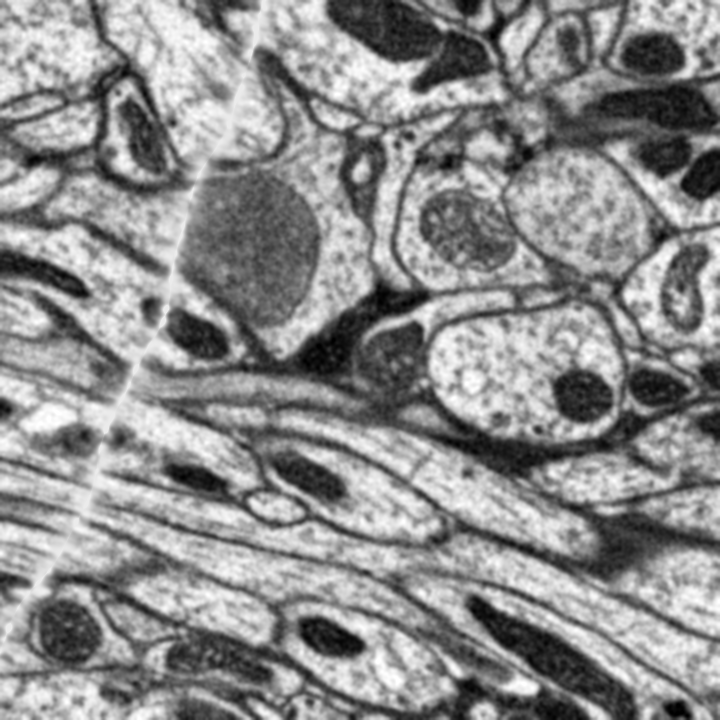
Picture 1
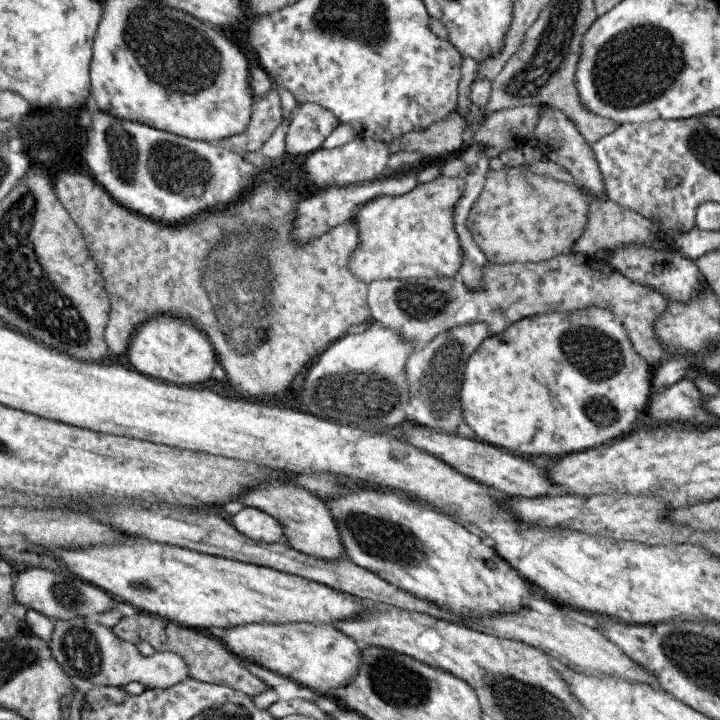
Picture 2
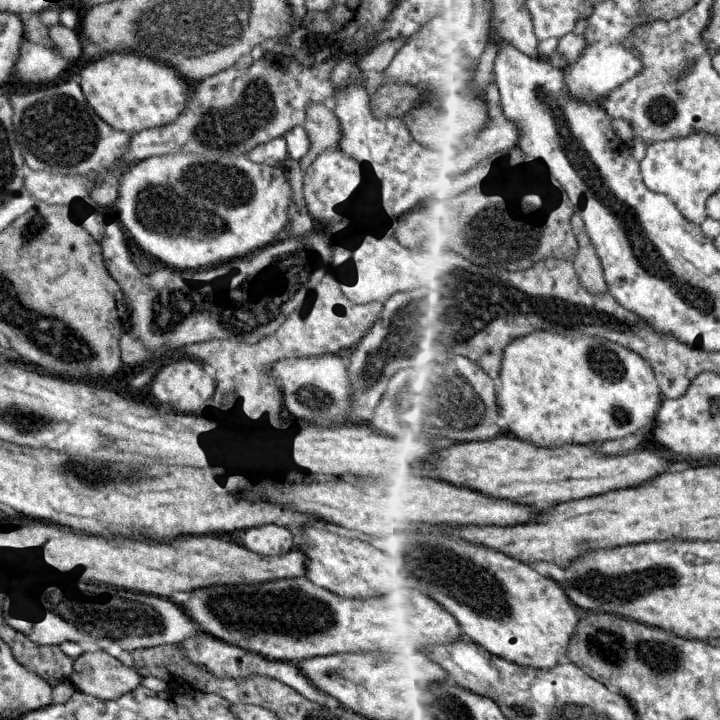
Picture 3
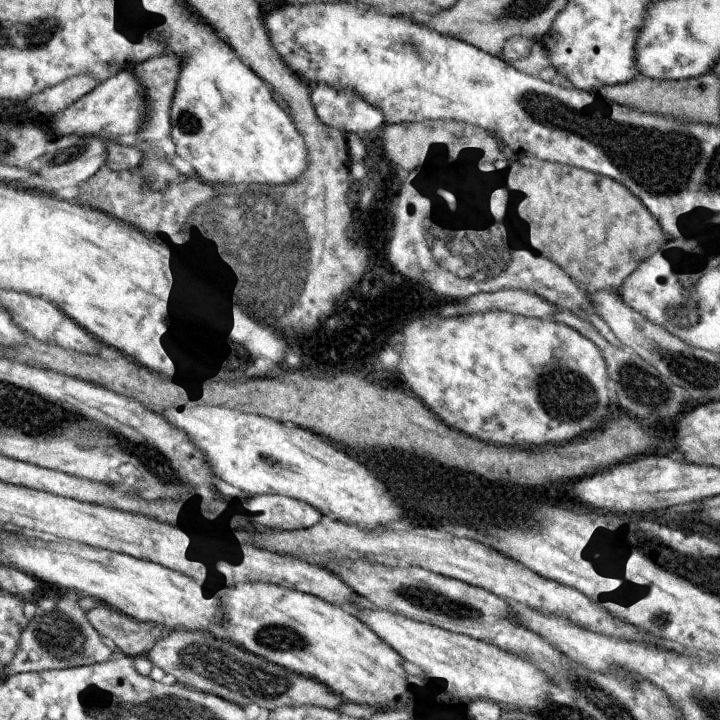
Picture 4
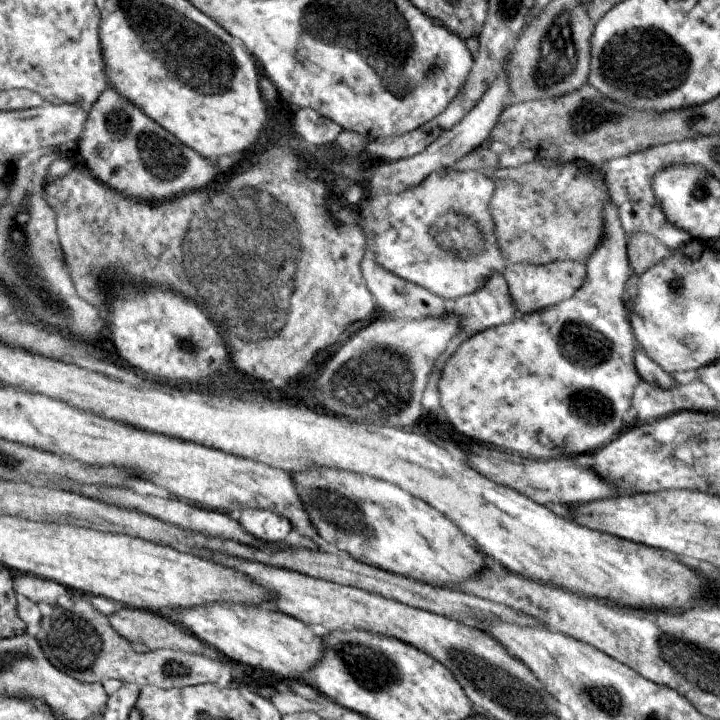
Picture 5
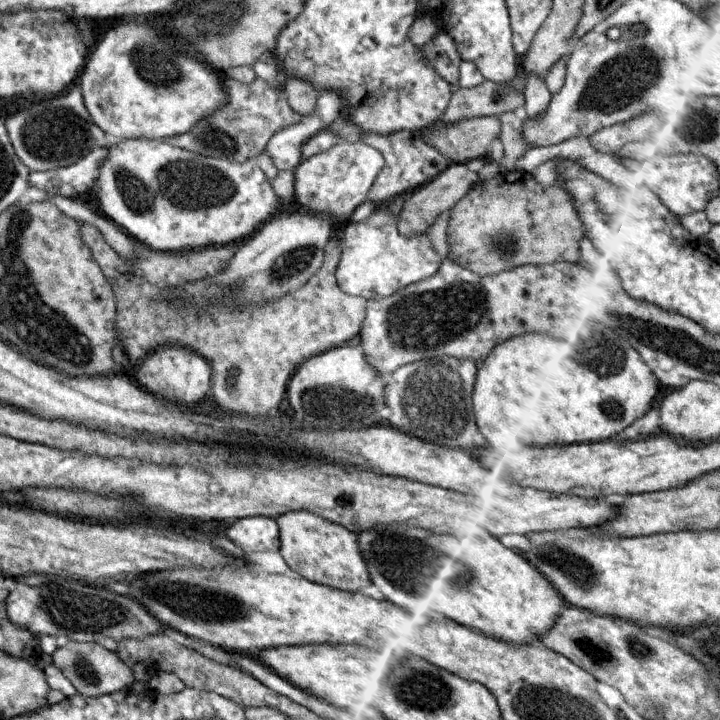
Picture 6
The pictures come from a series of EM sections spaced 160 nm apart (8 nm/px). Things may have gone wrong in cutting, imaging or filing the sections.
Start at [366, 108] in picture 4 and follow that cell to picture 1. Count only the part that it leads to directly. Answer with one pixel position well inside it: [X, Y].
[335, 120]

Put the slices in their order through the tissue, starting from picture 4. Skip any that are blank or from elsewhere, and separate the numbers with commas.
4, 1, 5, 2, 6, 3

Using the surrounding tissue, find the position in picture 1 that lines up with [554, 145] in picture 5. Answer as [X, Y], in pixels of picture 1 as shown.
[557, 138]

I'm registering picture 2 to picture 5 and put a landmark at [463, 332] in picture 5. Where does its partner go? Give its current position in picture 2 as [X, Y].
[463, 332]

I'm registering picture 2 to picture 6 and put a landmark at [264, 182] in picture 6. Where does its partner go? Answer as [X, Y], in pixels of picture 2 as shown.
[268, 175]

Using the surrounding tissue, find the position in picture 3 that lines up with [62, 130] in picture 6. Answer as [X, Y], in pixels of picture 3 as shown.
[66, 129]

